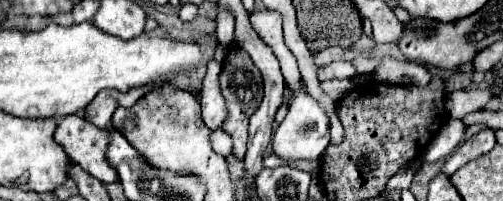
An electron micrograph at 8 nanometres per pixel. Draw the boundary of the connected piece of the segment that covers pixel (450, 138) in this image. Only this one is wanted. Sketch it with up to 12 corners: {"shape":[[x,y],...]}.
{"shape":[[451,118],[429,142],[423,160],[451,156],[465,134],[465,124]]}

